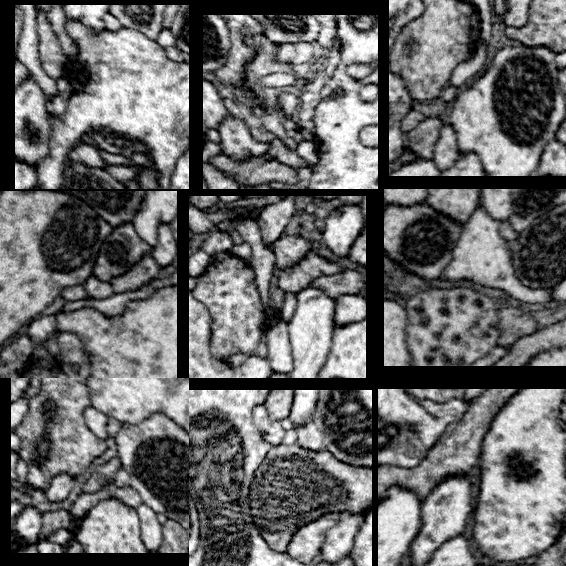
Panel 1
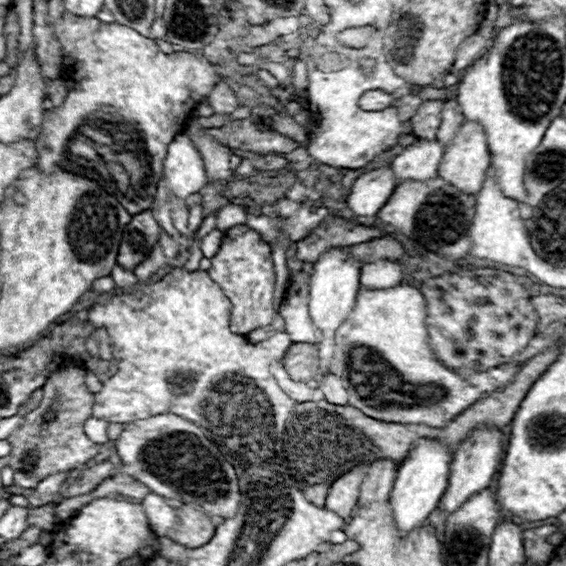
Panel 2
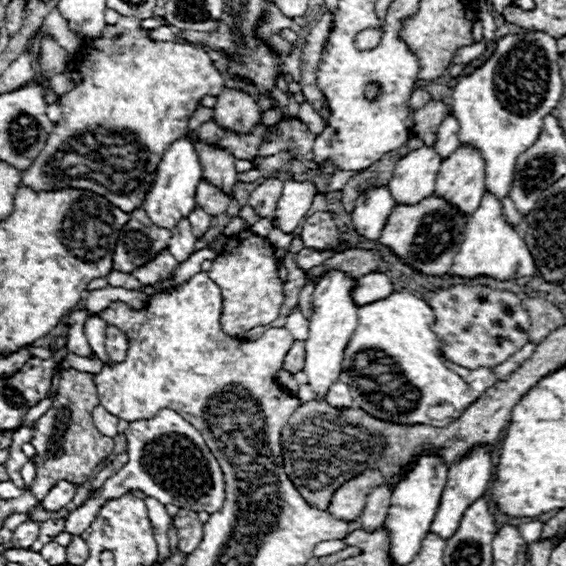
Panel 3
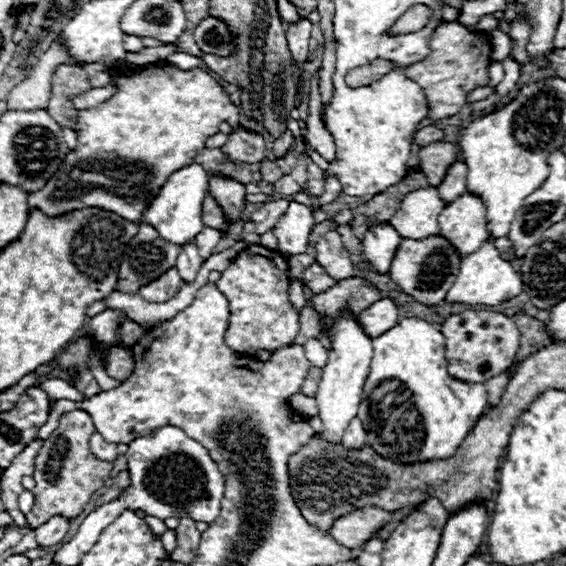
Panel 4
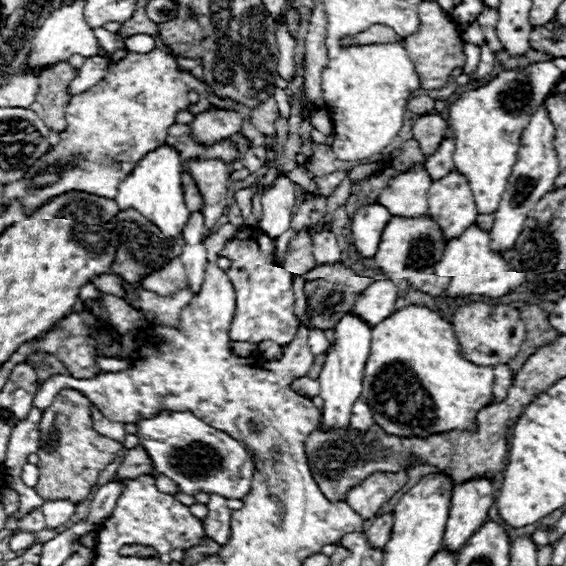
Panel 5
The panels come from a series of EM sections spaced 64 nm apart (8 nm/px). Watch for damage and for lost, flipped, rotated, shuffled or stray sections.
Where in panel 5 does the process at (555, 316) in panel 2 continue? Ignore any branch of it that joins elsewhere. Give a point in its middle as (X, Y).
(540, 333)

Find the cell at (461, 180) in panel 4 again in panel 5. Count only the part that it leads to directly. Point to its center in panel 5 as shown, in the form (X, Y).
(441, 164)

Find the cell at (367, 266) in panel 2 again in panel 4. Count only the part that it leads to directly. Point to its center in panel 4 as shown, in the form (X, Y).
(382, 314)

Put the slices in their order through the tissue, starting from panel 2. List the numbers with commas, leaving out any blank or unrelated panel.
2, 1, 3, 4, 5

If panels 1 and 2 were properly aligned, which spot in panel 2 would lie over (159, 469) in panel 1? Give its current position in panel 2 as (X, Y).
(170, 460)

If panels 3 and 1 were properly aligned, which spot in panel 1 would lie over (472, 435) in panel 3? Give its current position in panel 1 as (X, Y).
(444, 474)

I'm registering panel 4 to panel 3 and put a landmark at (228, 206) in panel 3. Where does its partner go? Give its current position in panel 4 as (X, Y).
(236, 219)

